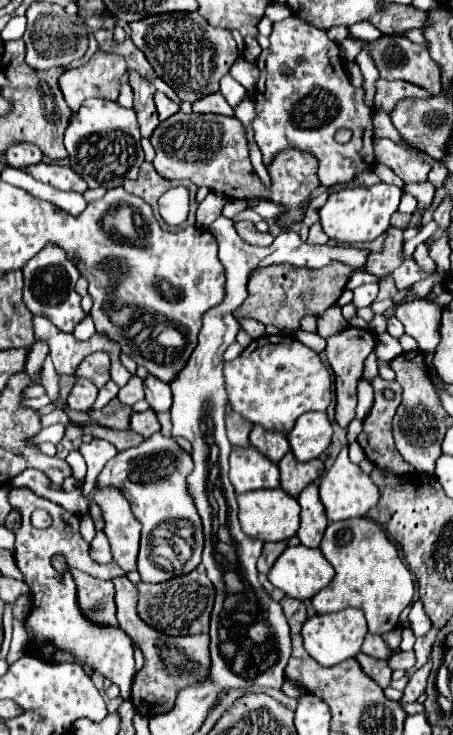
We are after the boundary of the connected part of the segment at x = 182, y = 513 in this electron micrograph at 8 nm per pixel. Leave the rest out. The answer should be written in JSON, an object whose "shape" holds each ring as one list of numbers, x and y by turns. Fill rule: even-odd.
{"shape":[[155,432,151,438,143,440,139,446,129,448,125,452,119,452,115,458,111,458,105,468,99,474,99,486,109,484,117,486,123,496,129,500,131,510,135,518,143,524,141,530,141,548,137,558,137,572,141,574,143,582,164,582,169,580,169,572,166,572,151,562,151,530,181,530,181,536,187,536,185,542,191,546,191,556,187,558,187,572,195,570,201,562,203,550,203,530,201,530,201,518,195,510,195,502,191,494,187,492,187,476,191,474,193,462,191,454,179,448,175,438,165,438,161,432]]}

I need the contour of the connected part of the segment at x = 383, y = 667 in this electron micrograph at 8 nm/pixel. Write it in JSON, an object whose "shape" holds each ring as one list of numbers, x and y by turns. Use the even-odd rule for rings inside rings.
{"shape":[[359,652,355,658,357,658,357,662,361,664,363,672,365,672,367,676,371,676,381,688,387,688,387,686,389,686,389,682,391,682,391,668,387,666,385,660,373,660,371,656,365,656,365,654,361,654,361,652]]}

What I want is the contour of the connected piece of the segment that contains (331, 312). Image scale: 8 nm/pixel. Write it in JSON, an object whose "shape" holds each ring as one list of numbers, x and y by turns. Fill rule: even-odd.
{"shape":[[337,304,331,306,321,318,317,318,317,324,319,324,317,334,321,338,329,338,329,336,333,336,333,334,337,334,337,332,347,328,347,322,345,322,345,318,341,314,341,308]]}

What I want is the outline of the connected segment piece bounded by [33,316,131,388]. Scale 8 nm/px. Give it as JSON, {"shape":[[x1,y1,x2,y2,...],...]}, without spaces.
{"shape":[[33,316,33,326,35,326,35,336,49,344,51,348,49,356,53,358,55,370,59,374,75,374,77,366,85,356,89,356,95,350,103,350,109,354,111,360,111,380,122,388,131,378,131,374,119,362,119,352,121,352,119,344,111,342,105,334,93,334,89,340,81,342,73,334,61,332,55,324,47,322,47,318,43,316]]}

